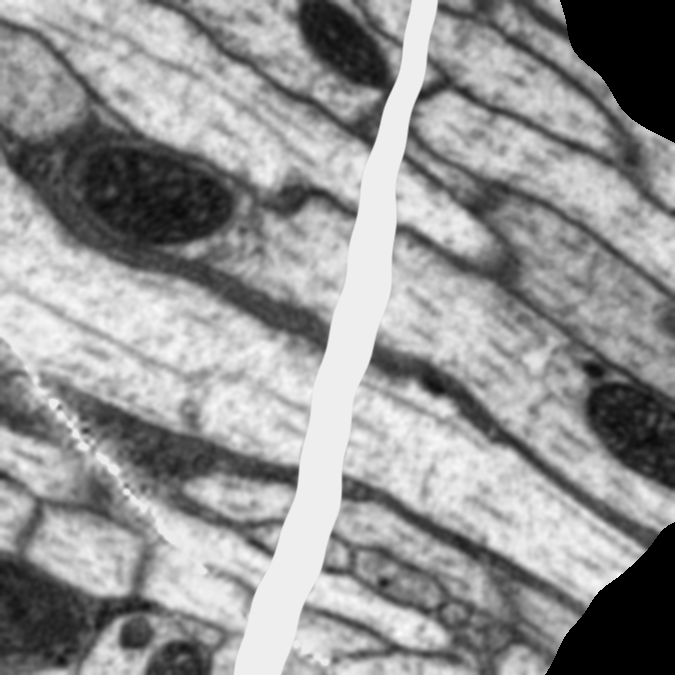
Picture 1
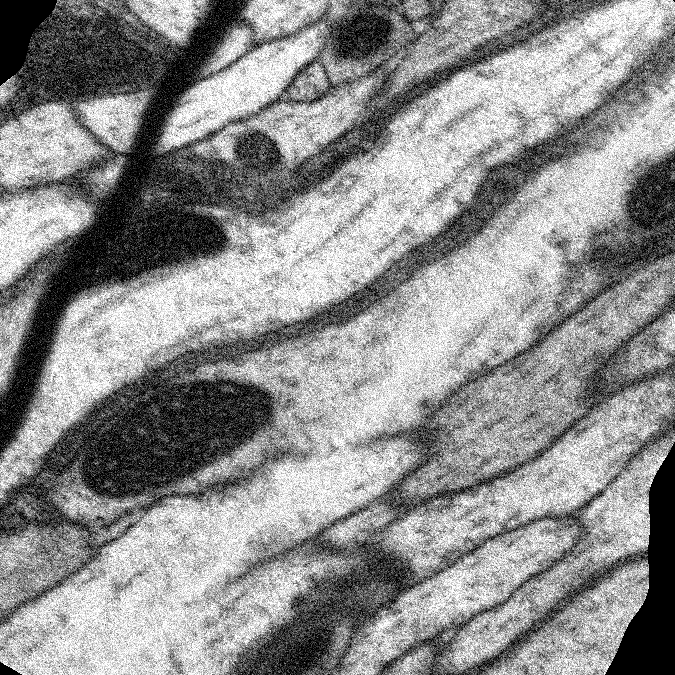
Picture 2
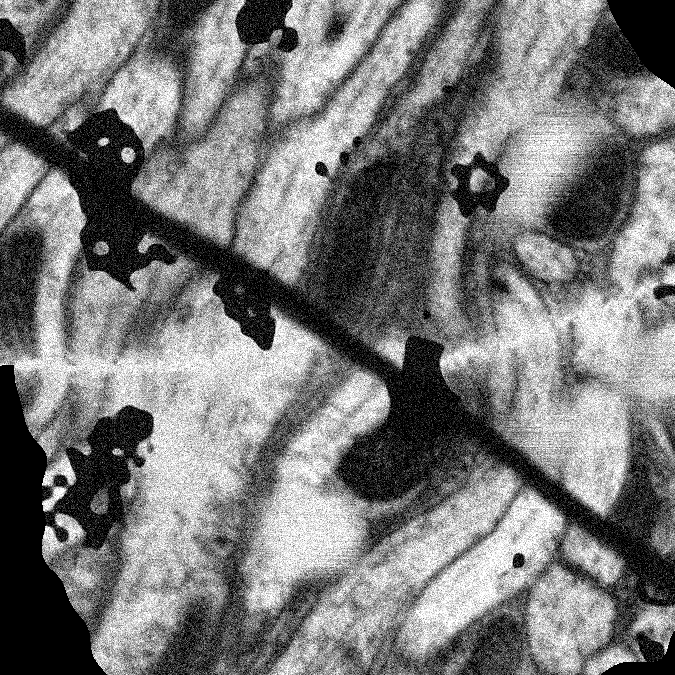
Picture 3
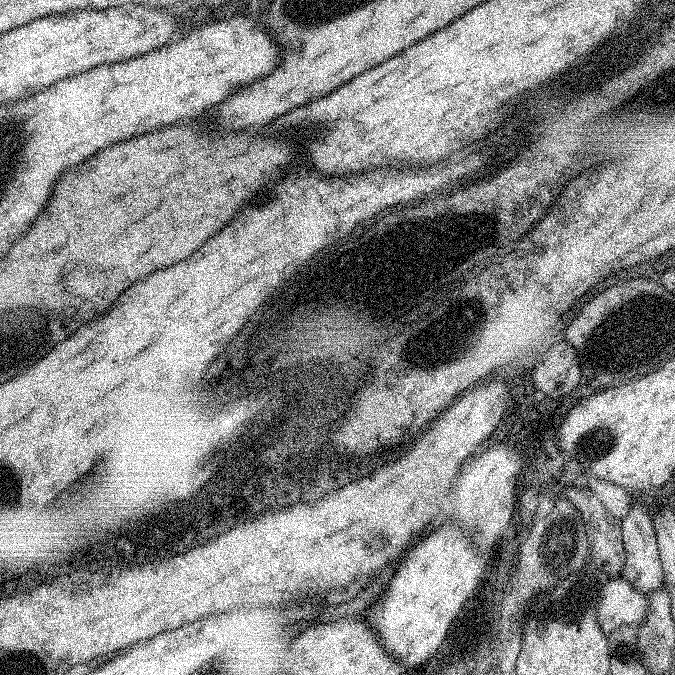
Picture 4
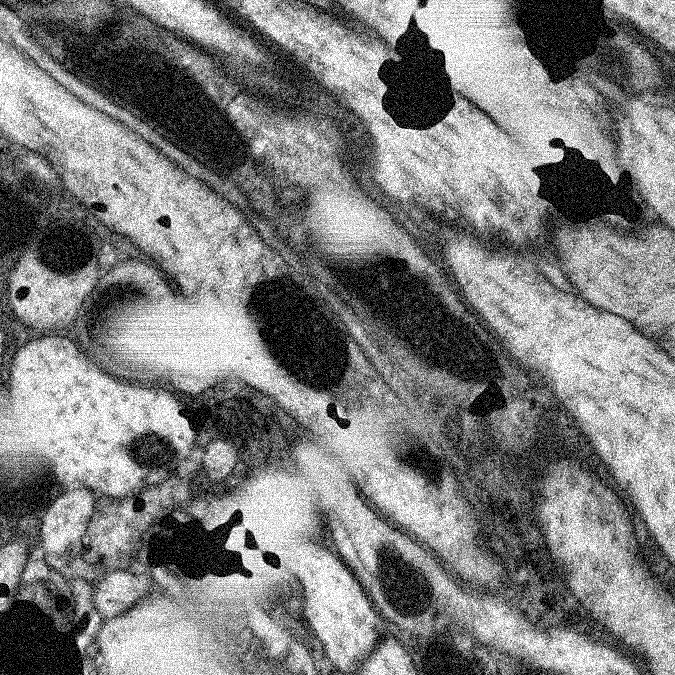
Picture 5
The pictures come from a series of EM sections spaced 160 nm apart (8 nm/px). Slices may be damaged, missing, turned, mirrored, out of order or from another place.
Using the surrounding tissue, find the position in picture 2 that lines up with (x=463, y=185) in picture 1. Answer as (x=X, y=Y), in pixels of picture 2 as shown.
(x=476, y=461)

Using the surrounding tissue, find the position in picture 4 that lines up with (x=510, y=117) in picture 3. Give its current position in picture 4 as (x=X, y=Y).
(x=614, y=245)

